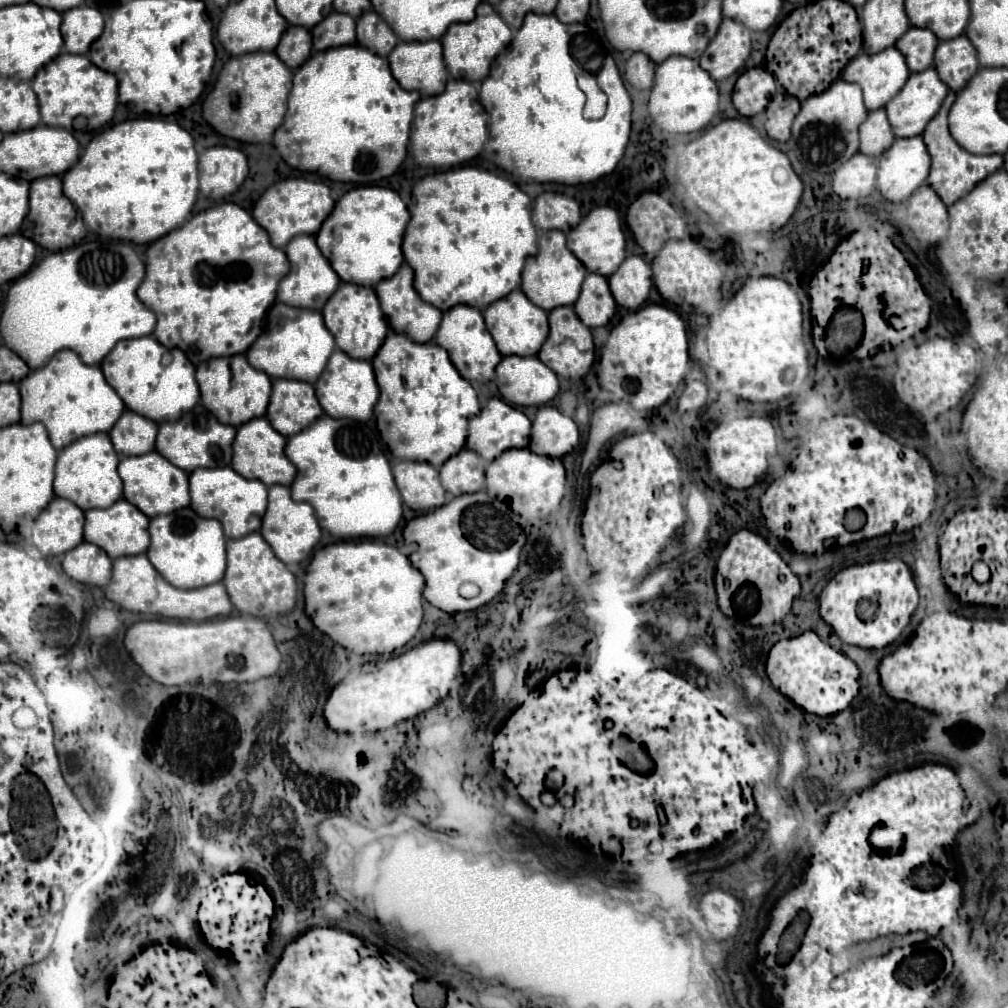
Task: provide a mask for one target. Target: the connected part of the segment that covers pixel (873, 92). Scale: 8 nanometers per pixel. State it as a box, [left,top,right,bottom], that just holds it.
[841,47,909,111]

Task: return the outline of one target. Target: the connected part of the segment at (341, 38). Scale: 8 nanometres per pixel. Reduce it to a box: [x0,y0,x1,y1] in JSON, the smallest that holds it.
[311,11,355,51]

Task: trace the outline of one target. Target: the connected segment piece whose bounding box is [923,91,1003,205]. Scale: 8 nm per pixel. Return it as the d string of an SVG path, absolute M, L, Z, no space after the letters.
M949 91L949 95L941 105L941 111L931 119L931 123L923 131L923 141L931 155L931 173L927 183L933 187L933 191L941 197L945 205L951 205L957 199L965 197L977 183L981 183L981 179L1003 167L1003 155L973 155L955 143L955 139L949 135L947 129L947 113L953 101L955 101L955 93Z

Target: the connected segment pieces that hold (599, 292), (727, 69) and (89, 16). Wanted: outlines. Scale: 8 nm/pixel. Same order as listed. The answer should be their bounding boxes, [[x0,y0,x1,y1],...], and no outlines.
[[573,273,617,327],[699,19,751,79],[61,7,103,55]]

